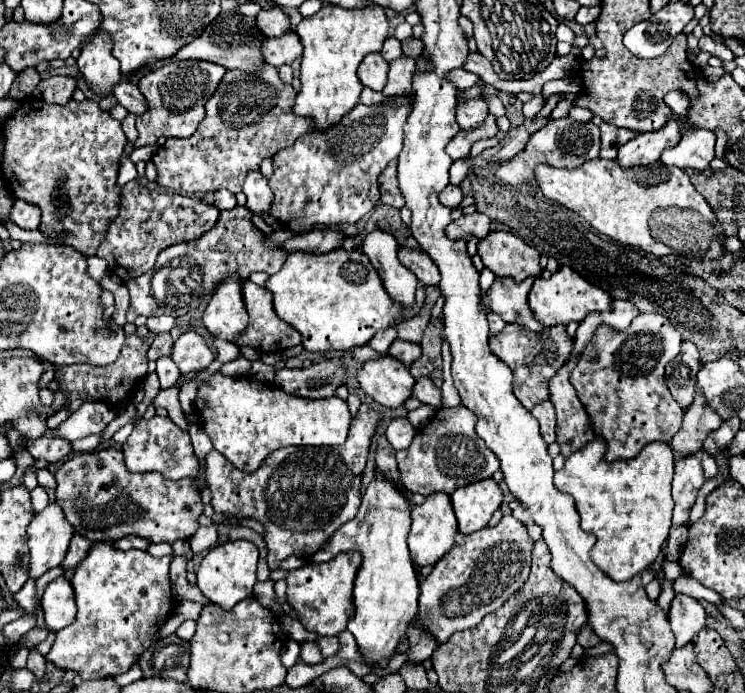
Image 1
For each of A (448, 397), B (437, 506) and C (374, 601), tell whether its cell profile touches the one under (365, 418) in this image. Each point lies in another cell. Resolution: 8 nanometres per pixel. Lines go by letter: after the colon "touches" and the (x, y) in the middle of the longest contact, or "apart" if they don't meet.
A: apart
B: apart
C: touches (337, 529)

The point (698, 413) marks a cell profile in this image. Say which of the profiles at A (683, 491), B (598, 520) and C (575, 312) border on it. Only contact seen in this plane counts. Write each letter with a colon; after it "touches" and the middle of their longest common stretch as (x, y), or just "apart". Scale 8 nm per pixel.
A: touches (687, 455)
B: touches (672, 450)
C: apart

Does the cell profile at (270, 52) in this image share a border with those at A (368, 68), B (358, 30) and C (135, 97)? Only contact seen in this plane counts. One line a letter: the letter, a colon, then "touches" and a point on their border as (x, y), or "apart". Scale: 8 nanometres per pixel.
A: apart
B: touches (300, 43)
C: apart

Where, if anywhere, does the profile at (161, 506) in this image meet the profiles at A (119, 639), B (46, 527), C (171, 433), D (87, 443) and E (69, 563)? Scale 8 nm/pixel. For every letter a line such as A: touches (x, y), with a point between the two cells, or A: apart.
A: touches (103, 539)
B: touches (65, 517)
C: touches (151, 471)
D: touches (85, 451)
E: touches (84, 536)

